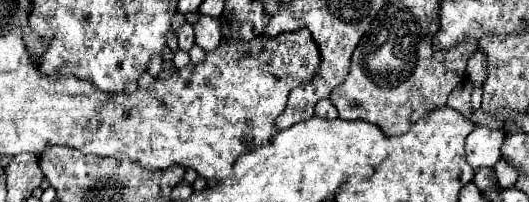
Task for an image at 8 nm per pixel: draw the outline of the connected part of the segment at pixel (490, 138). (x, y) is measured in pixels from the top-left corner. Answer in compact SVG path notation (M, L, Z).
M475 126L475 130L467 136L465 144L465 156L467 162L473 166L473 170L481 166L495 166L495 162L501 158L501 144L503 144L505 132L503 130L489 130L485 126Z

